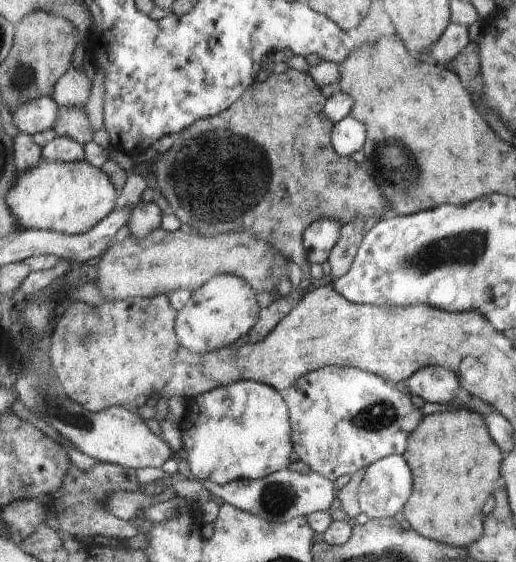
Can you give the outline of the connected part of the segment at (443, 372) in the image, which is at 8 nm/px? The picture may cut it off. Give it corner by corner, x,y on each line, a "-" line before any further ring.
430,365
411,375
404,386
423,403
448,403
457,398
460,383
451,369

